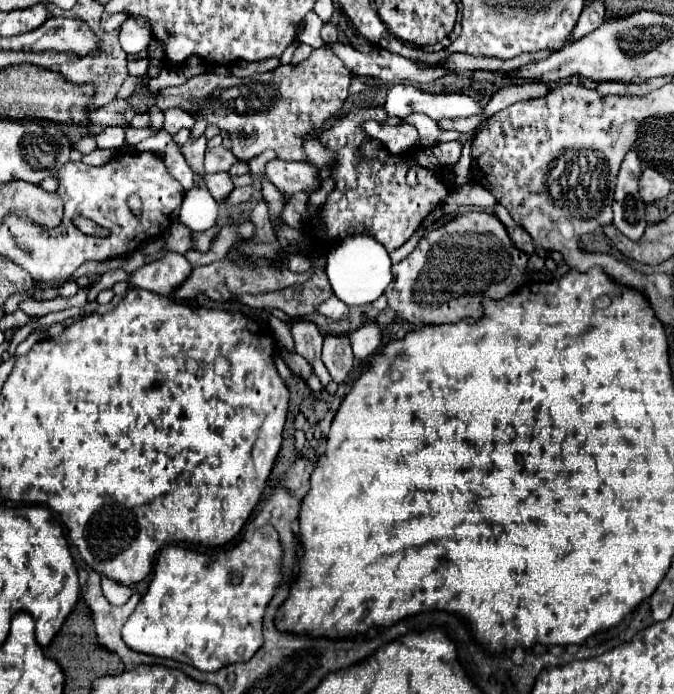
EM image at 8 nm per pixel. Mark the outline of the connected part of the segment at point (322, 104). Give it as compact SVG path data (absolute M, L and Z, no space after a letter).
M314 49L302 65L280 65L272 73L254 77L236 75L196 75L184 85L166 87L164 91L150 93L148 85L136 87L128 105L136 113L148 113L150 107L166 111L180 107L186 113L198 117L204 115L208 125L224 129L232 137L232 151L240 161L250 161L262 151L276 151L276 159L282 161L306 161L302 143L308 139L312 129L322 127L330 117L336 117L348 98L351 73L344 75L343 64L330 49Z

